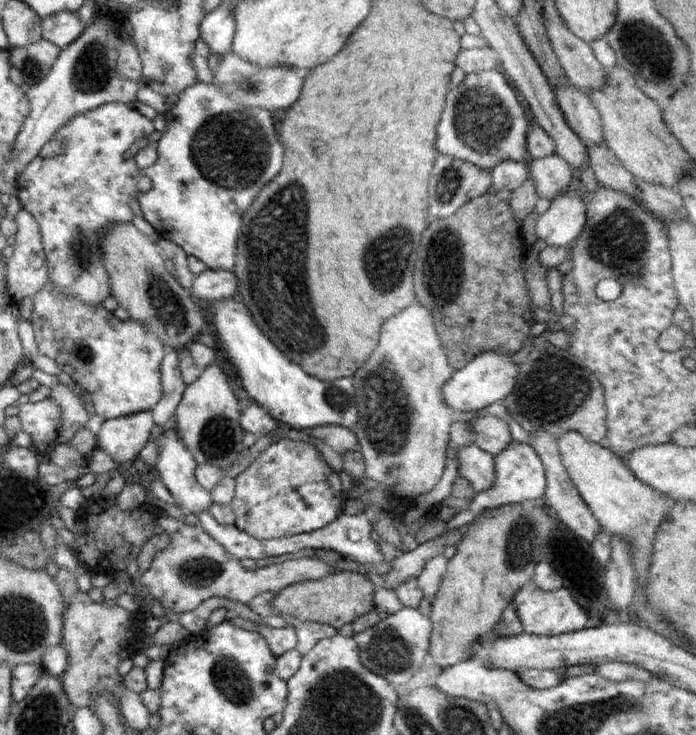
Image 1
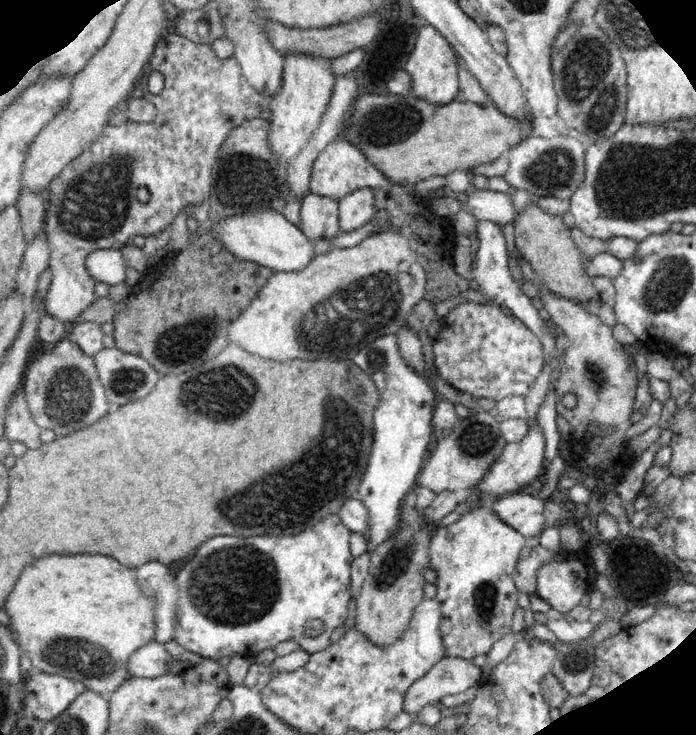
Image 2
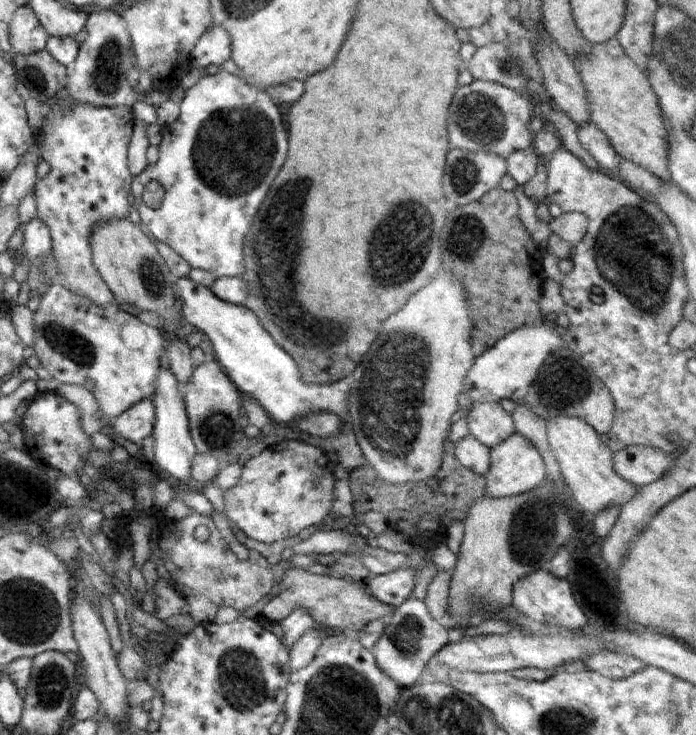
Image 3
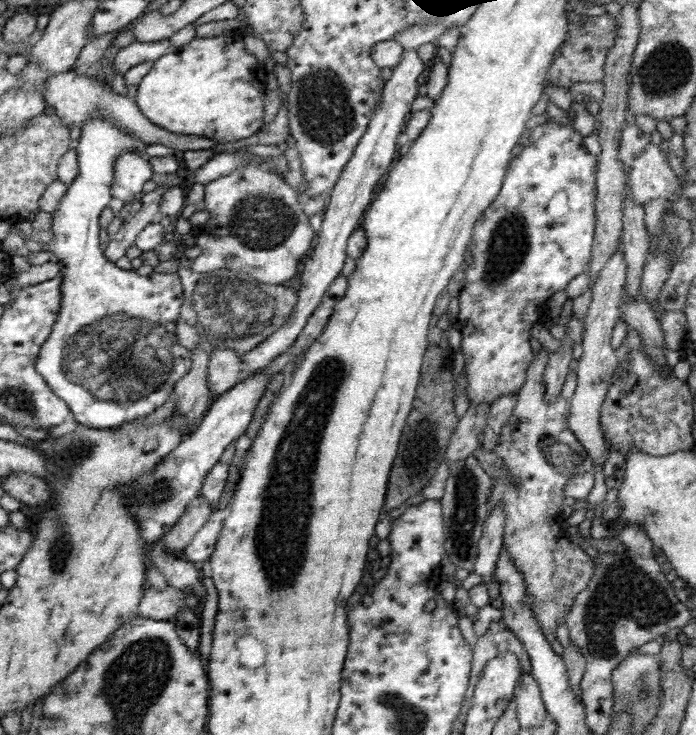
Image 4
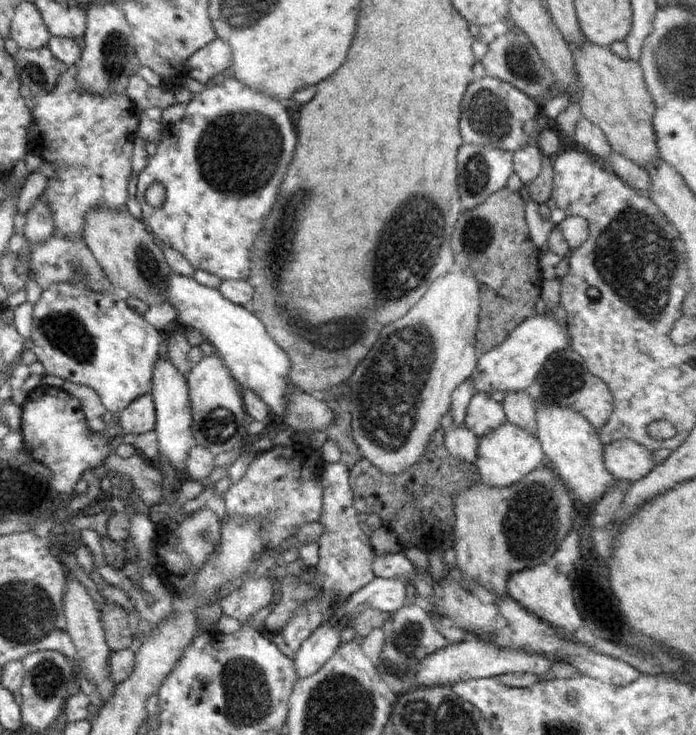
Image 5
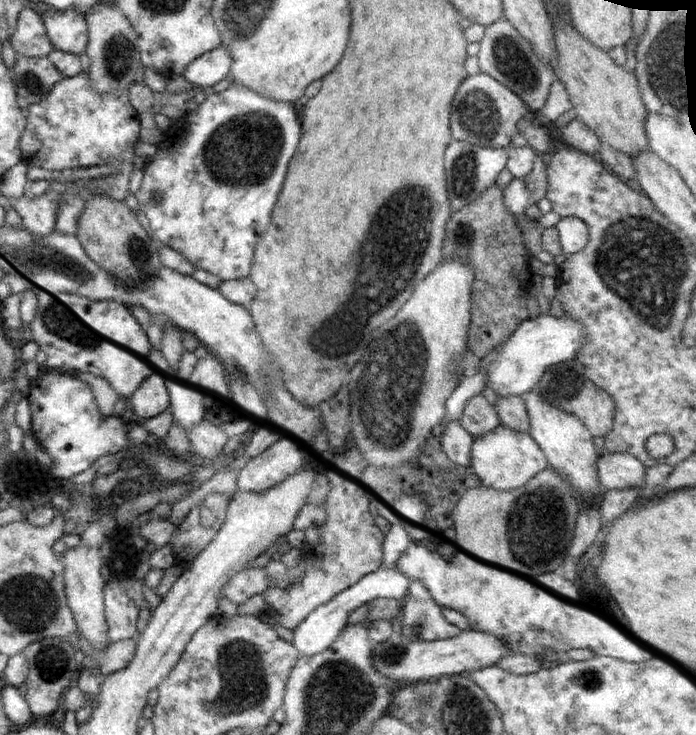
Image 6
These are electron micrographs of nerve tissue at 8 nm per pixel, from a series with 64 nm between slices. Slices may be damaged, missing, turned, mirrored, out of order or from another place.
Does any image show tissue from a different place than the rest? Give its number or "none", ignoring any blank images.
4

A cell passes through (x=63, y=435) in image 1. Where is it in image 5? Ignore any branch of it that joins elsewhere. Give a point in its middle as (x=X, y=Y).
(x=91, y=402)

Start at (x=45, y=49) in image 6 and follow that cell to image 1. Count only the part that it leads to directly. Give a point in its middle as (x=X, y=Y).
(x=24, y=26)

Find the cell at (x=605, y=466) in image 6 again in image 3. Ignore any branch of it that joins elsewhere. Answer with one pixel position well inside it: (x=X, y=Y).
(x=639, y=465)

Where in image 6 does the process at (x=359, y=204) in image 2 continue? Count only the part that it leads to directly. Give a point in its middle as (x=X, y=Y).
(x=458, y=443)

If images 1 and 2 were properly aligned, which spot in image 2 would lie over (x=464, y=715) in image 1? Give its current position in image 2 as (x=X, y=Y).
(x=571, y=74)

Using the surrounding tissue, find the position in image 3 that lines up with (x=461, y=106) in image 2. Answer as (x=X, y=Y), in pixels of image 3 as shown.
(x=502, y=607)

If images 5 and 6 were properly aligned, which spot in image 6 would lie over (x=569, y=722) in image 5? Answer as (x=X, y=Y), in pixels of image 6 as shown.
(x=584, y=704)

